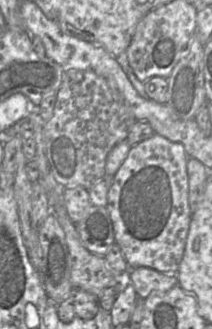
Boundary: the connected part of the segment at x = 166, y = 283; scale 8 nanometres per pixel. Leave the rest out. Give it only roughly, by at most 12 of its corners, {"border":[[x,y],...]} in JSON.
{"border":[[148,267],[130,268],[138,297],[163,293],[178,285],[176,274]]}

